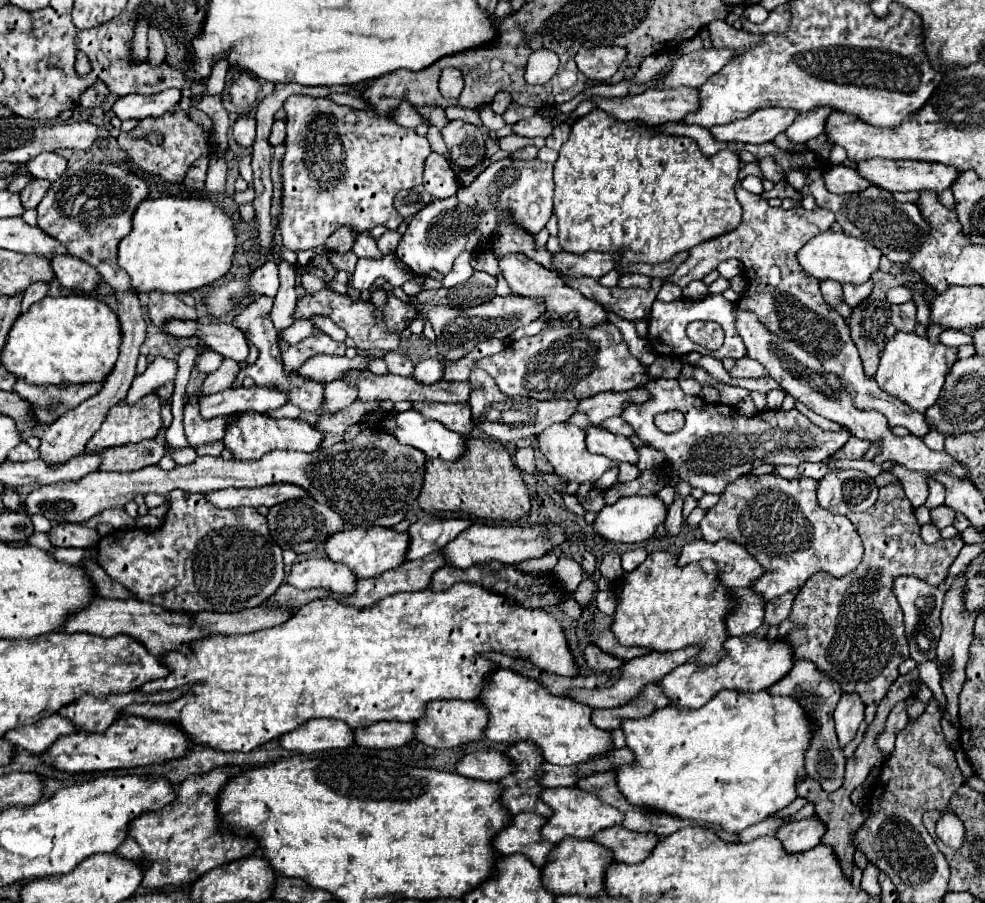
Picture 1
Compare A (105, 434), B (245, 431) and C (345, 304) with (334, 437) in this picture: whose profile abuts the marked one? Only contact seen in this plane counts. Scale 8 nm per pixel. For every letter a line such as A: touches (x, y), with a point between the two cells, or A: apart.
A: apart
B: touches (320, 436)
C: apart

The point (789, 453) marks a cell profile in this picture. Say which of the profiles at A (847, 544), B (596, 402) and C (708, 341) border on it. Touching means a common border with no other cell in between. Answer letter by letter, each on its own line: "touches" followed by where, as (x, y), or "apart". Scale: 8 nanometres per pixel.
A: touches (735, 479)
B: touches (634, 400)
C: apart

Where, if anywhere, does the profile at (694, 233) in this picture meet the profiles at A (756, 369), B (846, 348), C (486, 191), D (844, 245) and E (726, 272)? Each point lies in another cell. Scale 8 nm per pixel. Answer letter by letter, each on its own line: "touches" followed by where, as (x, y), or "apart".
A: apart
B: touches (730, 231)
C: touches (553, 188)
D: apart
E: apart

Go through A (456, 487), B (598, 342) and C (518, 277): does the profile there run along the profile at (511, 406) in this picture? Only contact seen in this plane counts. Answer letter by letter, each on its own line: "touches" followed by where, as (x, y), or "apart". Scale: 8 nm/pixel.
A: touches (496, 439)
B: touches (520, 395)
C: apart

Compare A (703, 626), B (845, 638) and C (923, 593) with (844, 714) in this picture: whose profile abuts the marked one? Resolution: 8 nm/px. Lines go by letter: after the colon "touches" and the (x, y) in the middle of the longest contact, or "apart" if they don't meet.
A: apart
B: touches (856, 696)
C: apart

